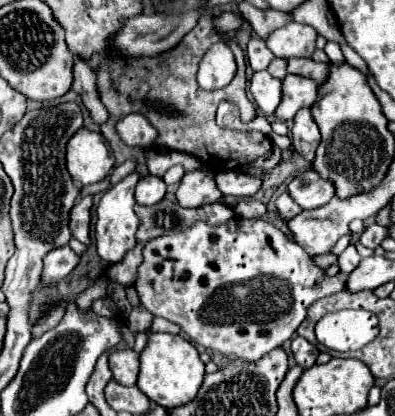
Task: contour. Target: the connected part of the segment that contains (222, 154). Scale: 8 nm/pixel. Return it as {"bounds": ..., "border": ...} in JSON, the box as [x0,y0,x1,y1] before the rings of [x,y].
{"bounds":[97,16,273,170],"border":[[[211,16],[199,18],[197,26],[183,36],[175,50],[161,58],[111,58],[97,74],[97,90],[101,102],[109,112],[109,122],[119,122],[131,112],[141,112],[159,132],[153,148],[169,148],[195,156],[203,166],[211,170],[237,170],[259,156],[271,152],[273,144],[269,136],[257,131],[225,130],[215,124],[215,112],[221,100],[247,100],[245,96],[245,58],[241,48],[231,42],[231,52],[237,58],[237,74],[229,86],[207,92],[197,84],[197,68],[211,44],[221,36],[213,30]]]}

